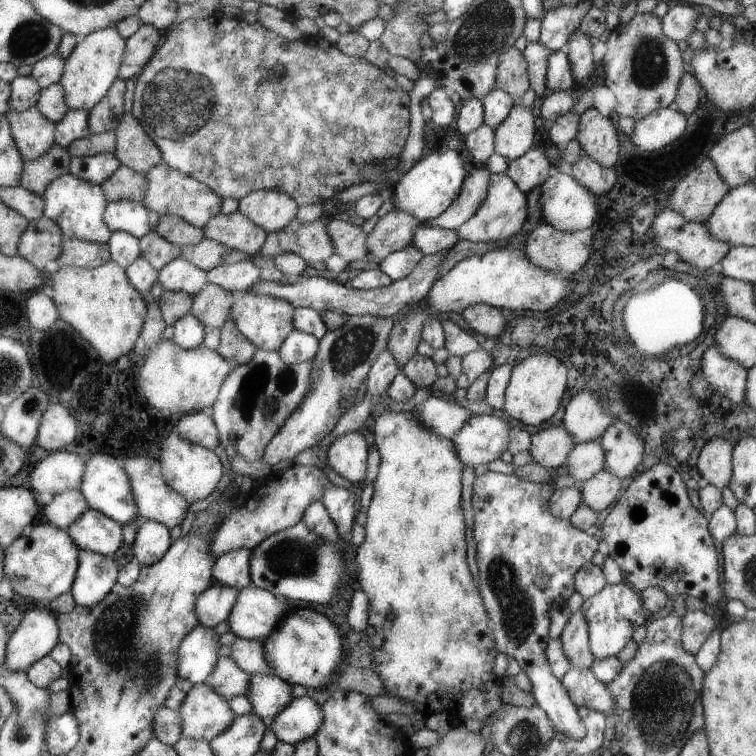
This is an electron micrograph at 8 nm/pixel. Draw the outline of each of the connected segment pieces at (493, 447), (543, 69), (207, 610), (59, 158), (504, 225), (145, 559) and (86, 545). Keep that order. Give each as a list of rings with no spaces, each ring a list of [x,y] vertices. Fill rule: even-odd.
[[[472,414],[466,425],[452,439],[460,462],[468,468],[480,468],[500,459],[507,450],[512,428],[495,415]]]
[[[540,41],[528,42],[523,57],[528,62],[528,76],[530,76],[530,86],[532,86],[533,96],[547,96],[548,90],[545,85],[547,73],[547,60],[552,51],[544,46]]]
[[[214,583],[195,602],[195,615],[203,627],[213,629],[230,614],[239,590]]]
[[[54,145],[52,150],[44,157],[40,157],[38,161],[26,162],[21,185],[42,197],[55,178],[69,172],[71,157],[66,149]]]
[[[491,174],[490,190],[487,200],[477,210],[470,220],[464,222],[455,231],[460,239],[466,239],[475,243],[502,240],[517,234],[526,222],[528,194],[519,189],[515,181],[507,174]]]
[[[143,520],[137,528],[131,550],[140,565],[155,565],[171,548],[170,529],[151,520]]]
[[[94,509],[83,512],[66,531],[82,552],[92,551],[110,557],[123,546],[123,524]]]

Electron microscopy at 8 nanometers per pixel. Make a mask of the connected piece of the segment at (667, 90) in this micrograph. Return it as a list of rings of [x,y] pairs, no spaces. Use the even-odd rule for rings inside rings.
[[[636,12],[630,22],[620,22],[611,30],[605,44],[607,50],[601,63],[604,85],[616,97],[619,116],[630,116],[637,121],[674,102],[684,62],[676,41],[664,34],[661,18],[653,12]]]

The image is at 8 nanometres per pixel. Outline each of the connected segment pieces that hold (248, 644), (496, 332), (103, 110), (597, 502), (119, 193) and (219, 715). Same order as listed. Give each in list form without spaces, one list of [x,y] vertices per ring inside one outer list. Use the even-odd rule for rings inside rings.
[[[238,637],[237,641],[231,644],[229,657],[238,668],[248,674],[273,674],[264,652],[263,642],[258,639],[248,640]]]
[[[474,305],[460,312],[474,333],[482,336],[500,336],[507,320],[500,309],[488,305]]]
[[[118,79],[114,82],[106,96],[88,114],[90,134],[95,135],[106,131],[114,131],[125,115],[123,102],[126,81]]]
[[[604,470],[597,472],[580,487],[583,503],[603,515],[610,508],[610,504],[616,502],[618,492],[623,488],[621,481],[622,479]]]
[[[120,165],[115,173],[101,186],[106,192],[107,202],[142,201],[147,192],[149,182],[145,174]]]
[[[206,682],[193,685],[177,711],[182,723],[181,736],[208,742],[226,730],[236,718],[227,698]]]

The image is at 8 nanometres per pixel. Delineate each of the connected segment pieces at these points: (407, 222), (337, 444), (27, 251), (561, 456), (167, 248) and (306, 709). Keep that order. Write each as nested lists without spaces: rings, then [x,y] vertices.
[[[393,209],[379,218],[376,226],[367,234],[368,258],[379,263],[389,254],[411,244],[416,229],[422,224],[414,215]]]
[[[358,430],[338,436],[327,450],[329,464],[338,474],[354,482],[365,480],[368,446],[364,436]]]
[[[42,216],[30,222],[19,238],[18,255],[43,272],[46,263],[62,253],[63,241],[63,231],[58,223]]]
[[[551,426],[536,434],[531,434],[530,456],[544,468],[558,468],[567,461],[576,446],[575,439],[564,427]]]
[[[155,230],[139,239],[141,255],[157,270],[162,270],[170,261],[180,256],[181,246],[168,242]]]
[[[304,696],[292,699],[282,712],[267,722],[267,727],[279,741],[295,745],[314,737],[323,725],[323,718],[322,704]]]

